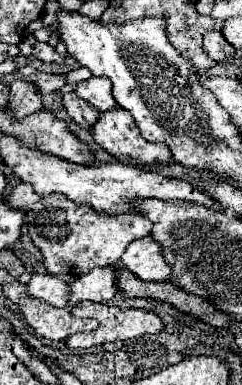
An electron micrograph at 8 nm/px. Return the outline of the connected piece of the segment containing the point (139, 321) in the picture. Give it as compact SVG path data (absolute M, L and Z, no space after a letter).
M79 302L73 310L73 316L87 316L99 320L99 328L93 332L81 332L75 336L69 336L65 344L69 348L89 348L95 344L105 344L105 342L117 342L117 340L129 340L145 334L157 334L163 330L163 322L157 314L147 312L147 310L135 310L135 308L117 308L117 306L107 306L107 304L97 304L97 302Z

